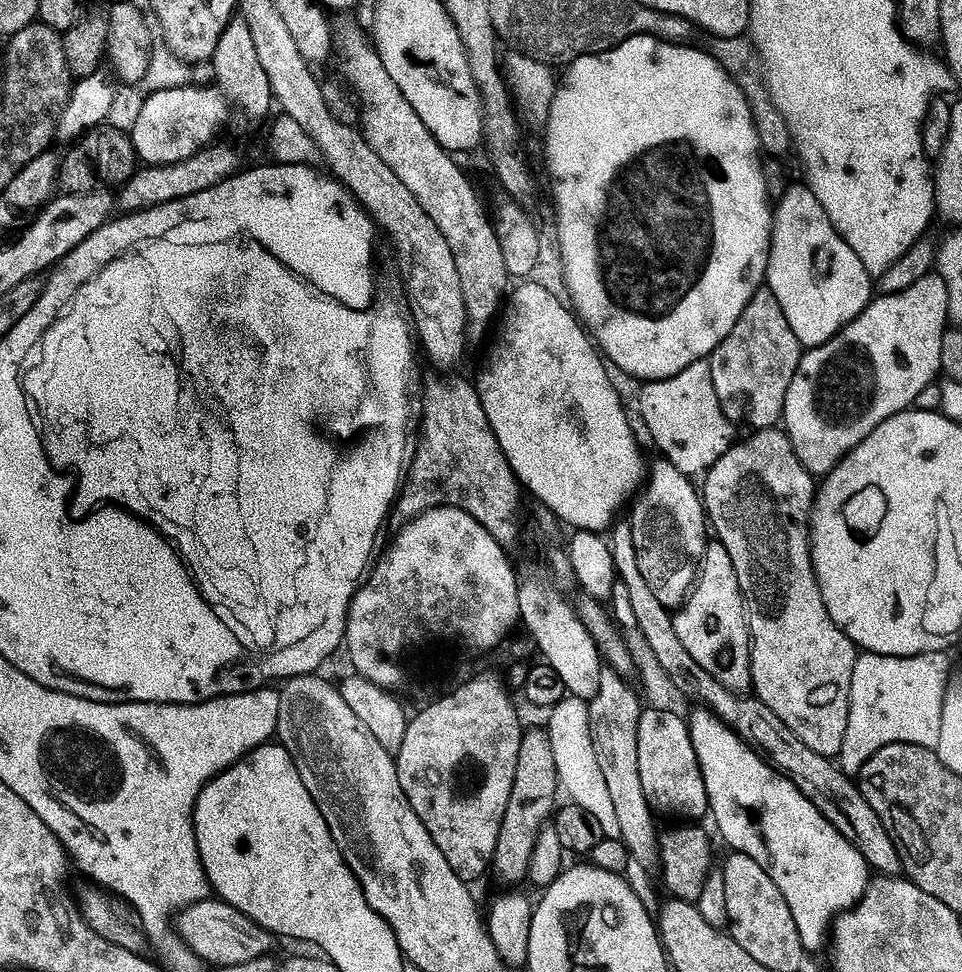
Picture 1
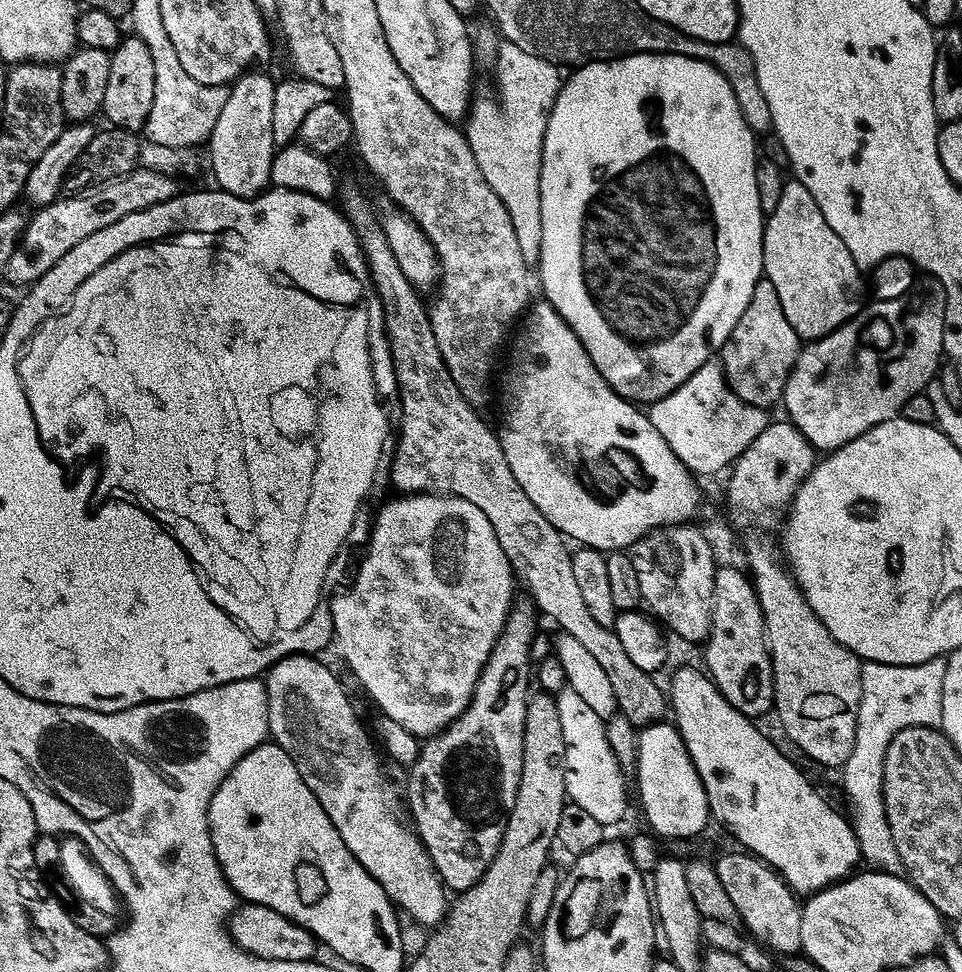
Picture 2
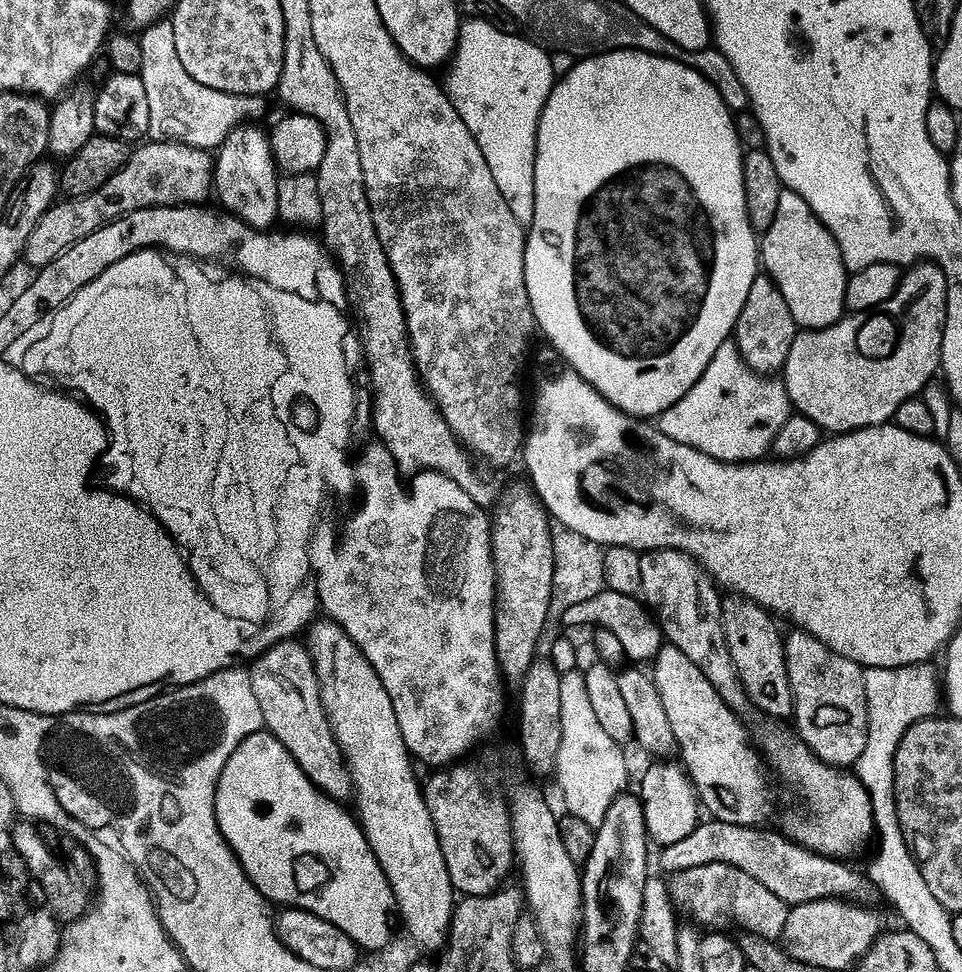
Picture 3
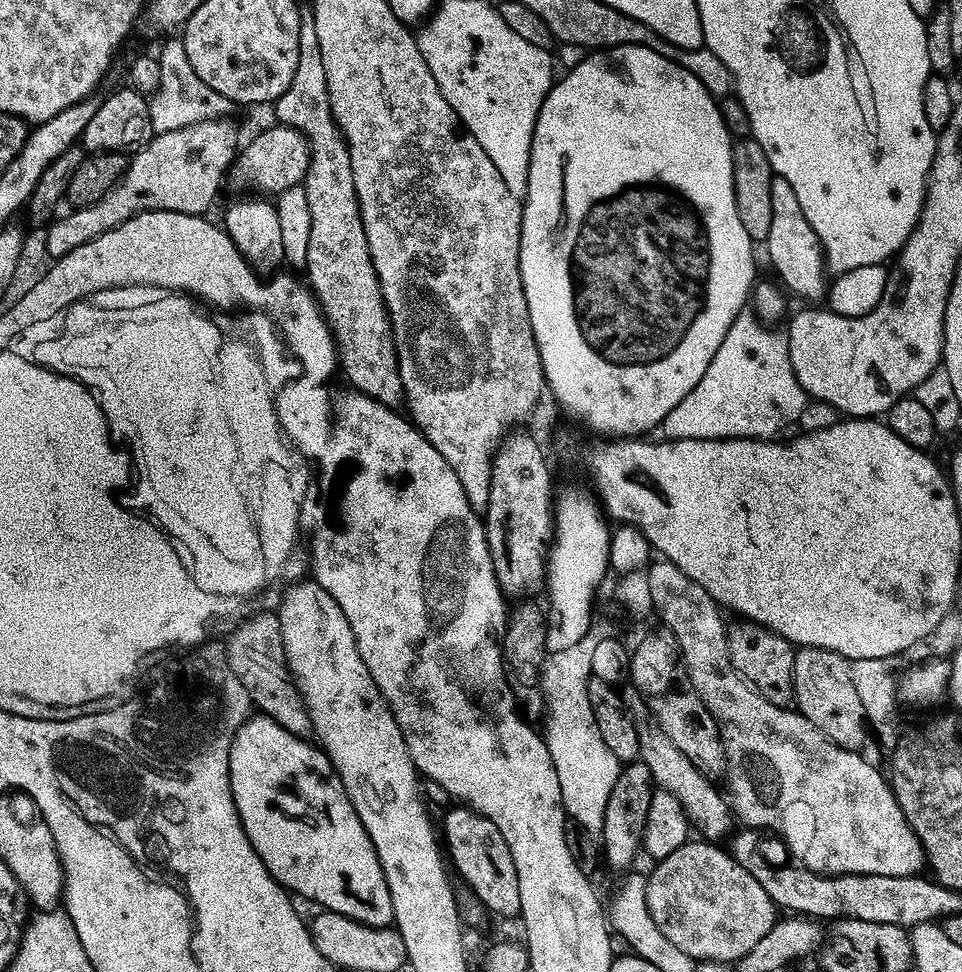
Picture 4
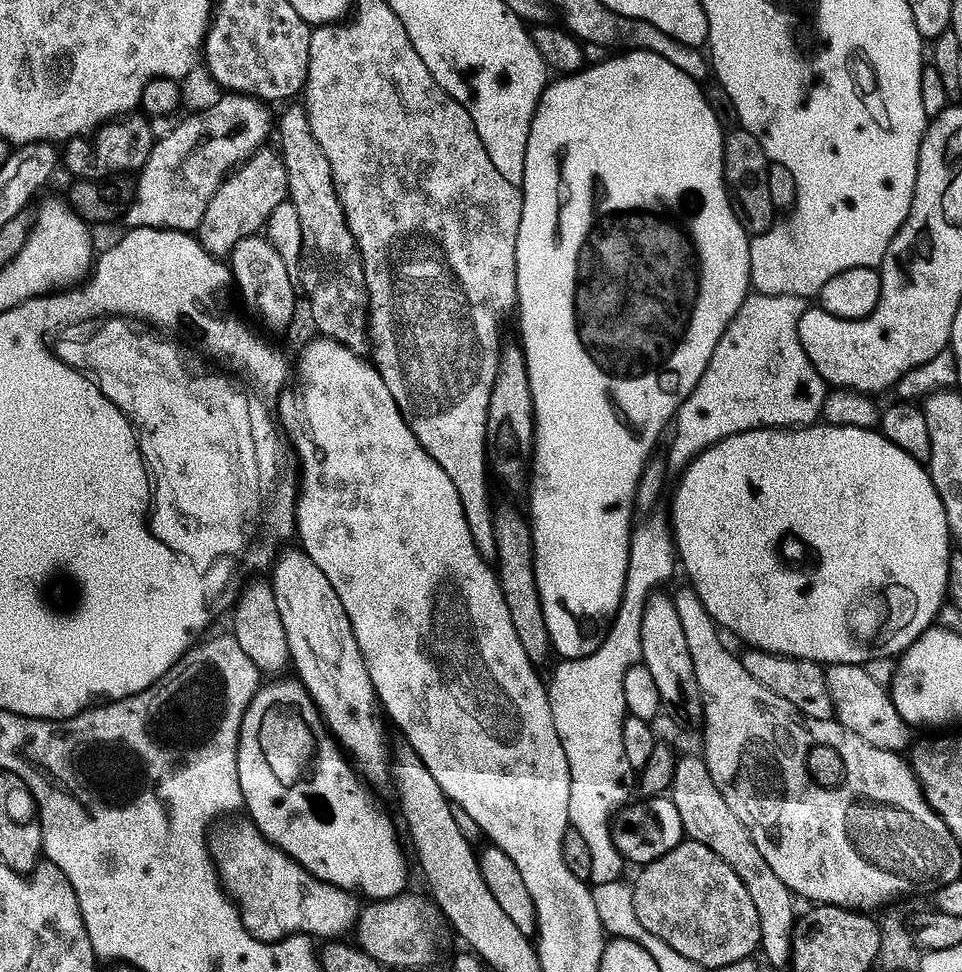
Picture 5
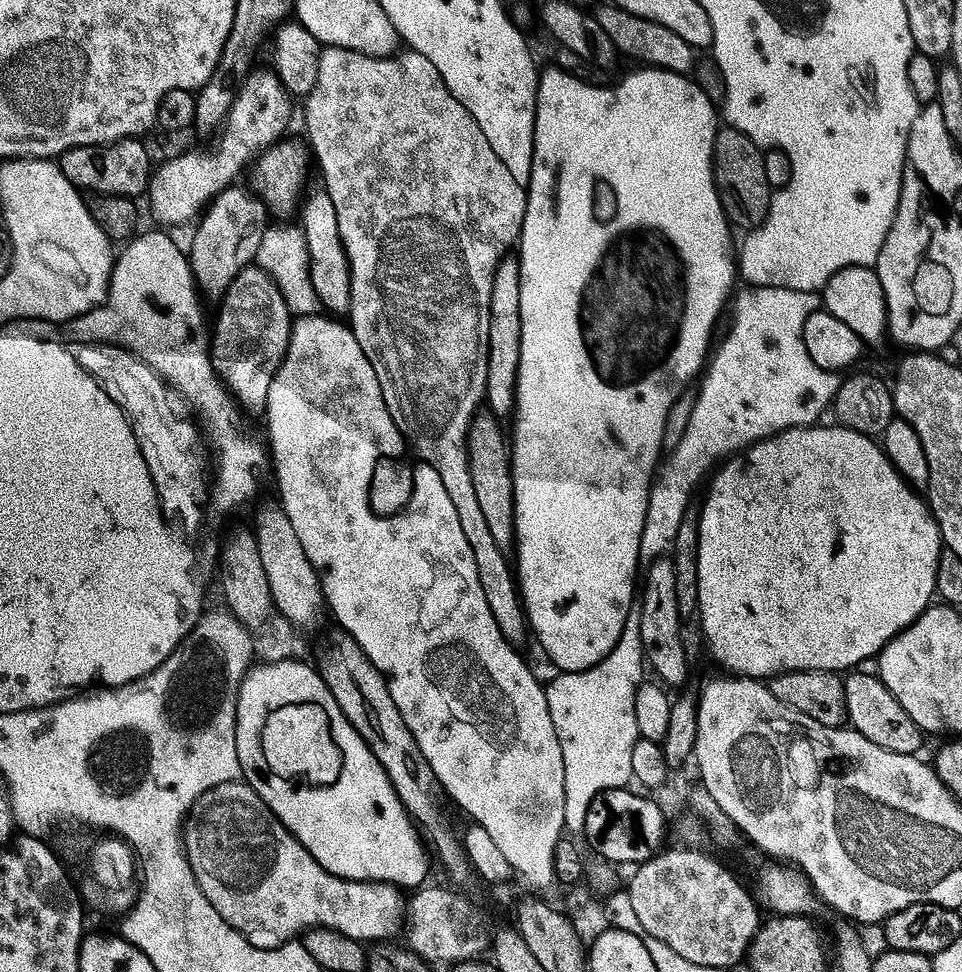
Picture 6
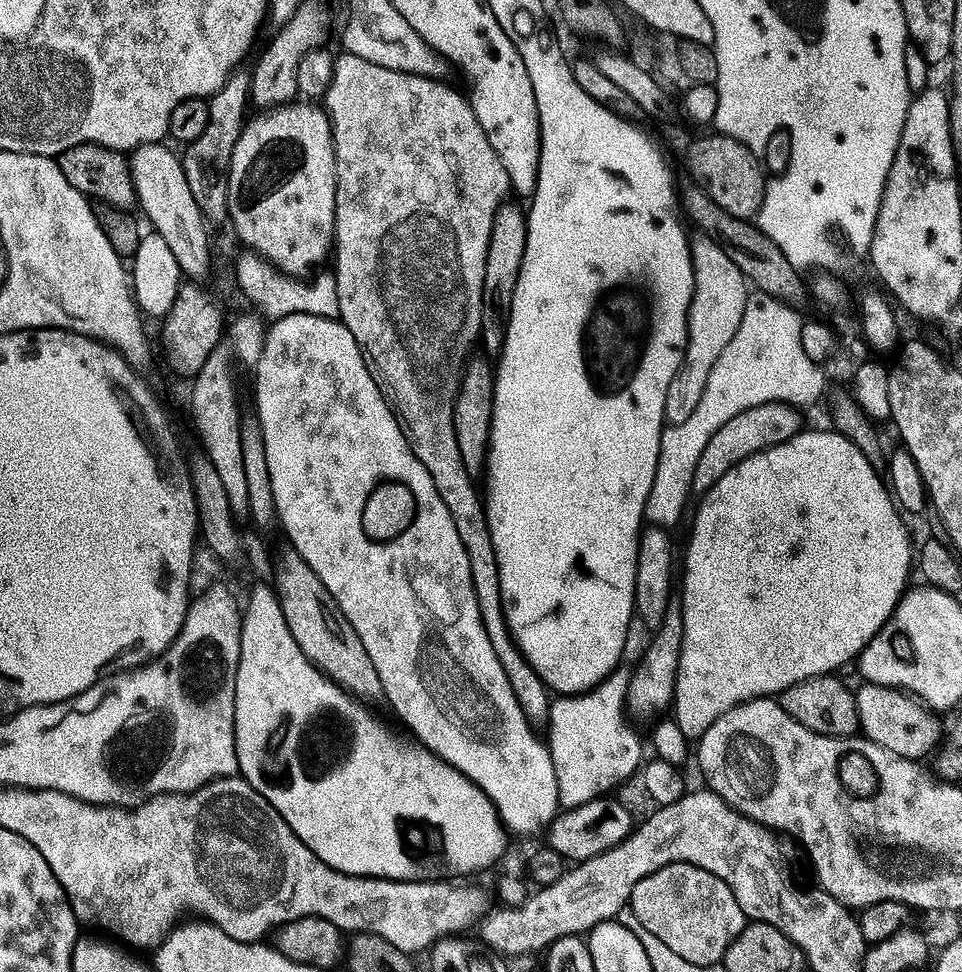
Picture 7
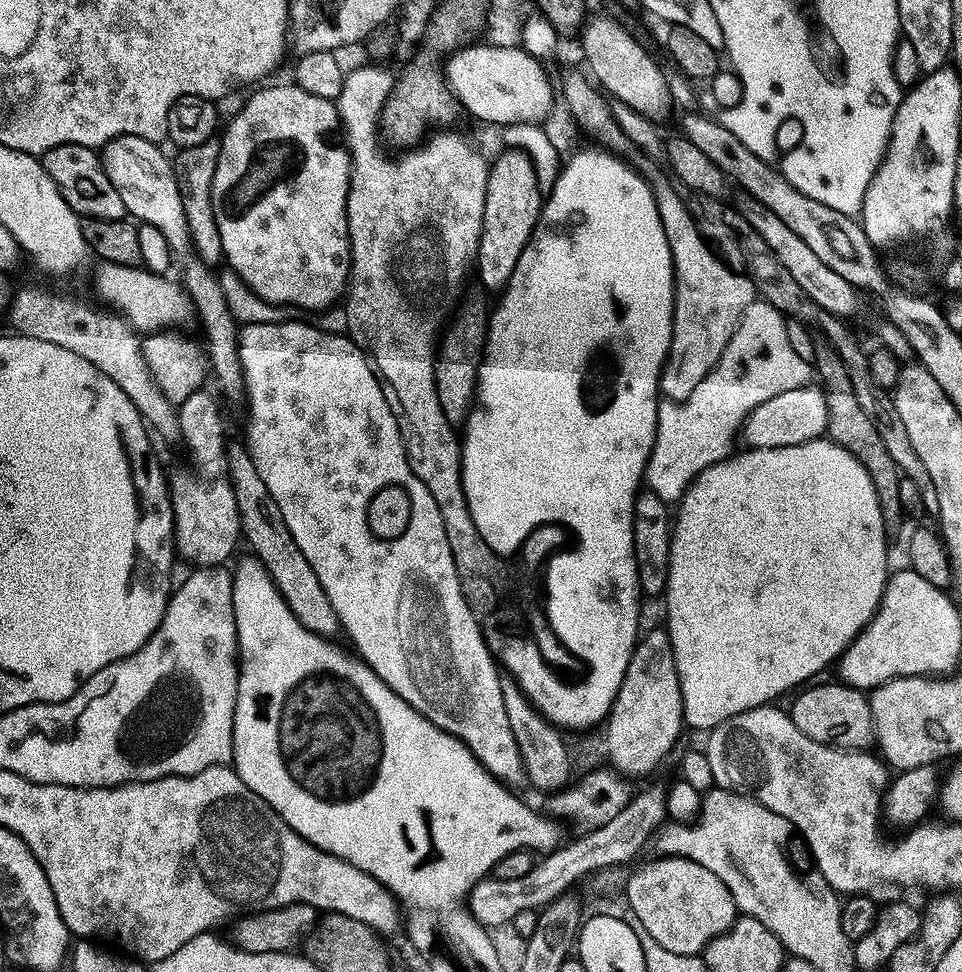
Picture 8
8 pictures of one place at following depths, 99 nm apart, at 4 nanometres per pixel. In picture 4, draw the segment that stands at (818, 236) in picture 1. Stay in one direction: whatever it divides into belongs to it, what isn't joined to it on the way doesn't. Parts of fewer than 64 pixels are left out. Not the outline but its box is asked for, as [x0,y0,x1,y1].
[766,175,826,302]

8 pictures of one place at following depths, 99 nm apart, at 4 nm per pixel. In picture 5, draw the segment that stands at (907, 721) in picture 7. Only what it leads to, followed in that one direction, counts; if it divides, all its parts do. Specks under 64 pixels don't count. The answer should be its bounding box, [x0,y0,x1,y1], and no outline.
[824,664,910,753]

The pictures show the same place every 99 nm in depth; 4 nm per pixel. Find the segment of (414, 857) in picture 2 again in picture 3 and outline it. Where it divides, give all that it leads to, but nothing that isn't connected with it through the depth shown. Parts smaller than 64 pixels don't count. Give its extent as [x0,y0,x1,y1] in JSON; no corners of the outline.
[248,642,353,802]

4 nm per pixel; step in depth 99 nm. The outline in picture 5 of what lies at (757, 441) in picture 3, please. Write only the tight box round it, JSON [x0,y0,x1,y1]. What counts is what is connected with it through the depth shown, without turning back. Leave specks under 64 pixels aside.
[666,292,830,470]

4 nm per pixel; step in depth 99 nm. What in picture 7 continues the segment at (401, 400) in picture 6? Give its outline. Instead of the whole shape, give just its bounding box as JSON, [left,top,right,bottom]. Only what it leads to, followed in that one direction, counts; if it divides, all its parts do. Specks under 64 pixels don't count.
[322,51,550,722]

